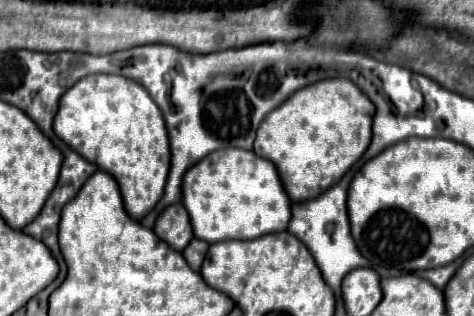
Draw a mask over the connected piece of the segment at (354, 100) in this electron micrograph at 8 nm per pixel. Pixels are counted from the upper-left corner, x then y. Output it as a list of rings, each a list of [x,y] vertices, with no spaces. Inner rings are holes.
[[[325,77],[299,91],[271,111],[259,125],[255,153],[275,163],[283,187],[293,201],[307,201],[335,185],[371,143],[375,105],[349,77]]]

